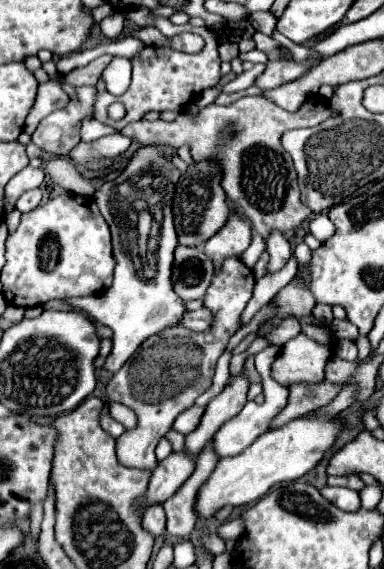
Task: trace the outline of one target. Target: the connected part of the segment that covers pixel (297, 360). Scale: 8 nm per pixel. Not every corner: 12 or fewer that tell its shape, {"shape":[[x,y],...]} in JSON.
{"shape":[[298,334],[282,346],[272,378],[316,384],[332,350]]}

